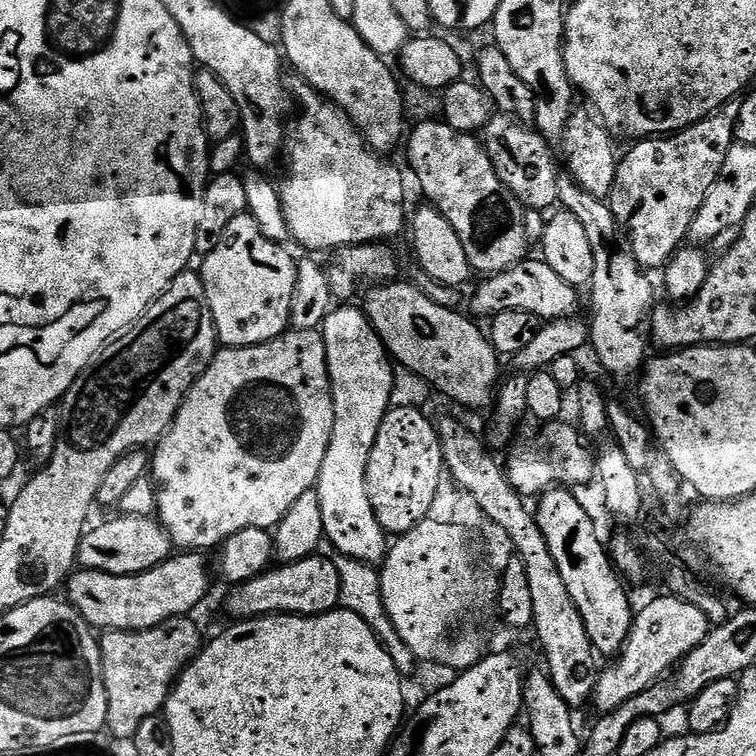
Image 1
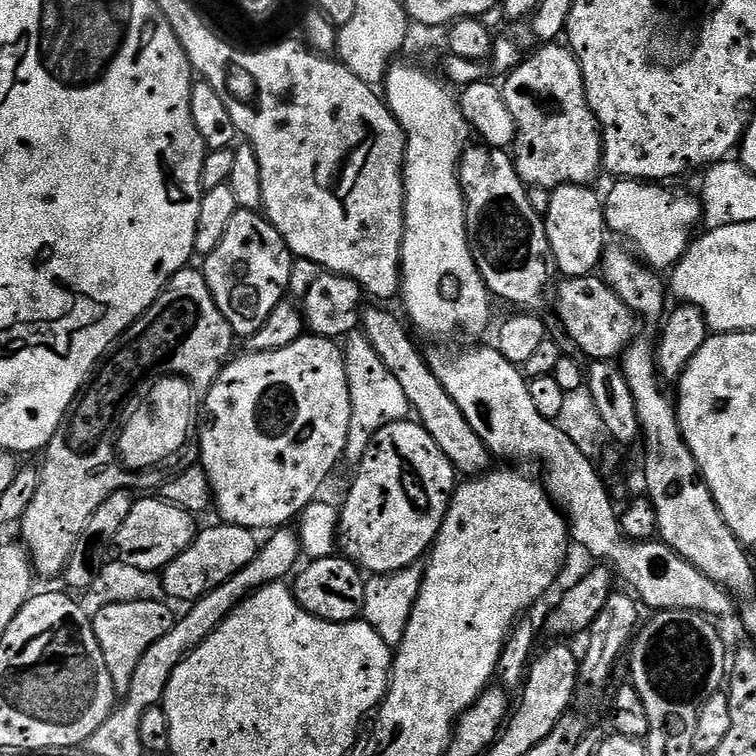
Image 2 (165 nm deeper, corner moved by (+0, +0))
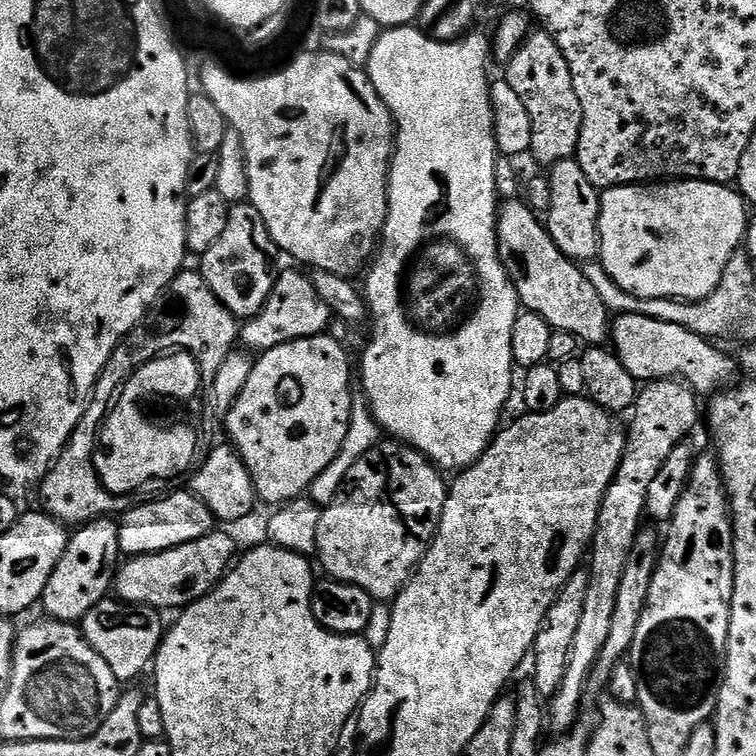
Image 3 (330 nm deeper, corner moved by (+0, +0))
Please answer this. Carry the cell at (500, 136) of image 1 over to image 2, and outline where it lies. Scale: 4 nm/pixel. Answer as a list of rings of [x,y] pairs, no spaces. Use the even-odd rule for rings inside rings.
[[[560,42],[545,43],[536,49],[538,50],[532,57],[522,59],[507,74],[503,81],[505,84],[502,84],[504,101],[506,106],[510,106],[510,114],[514,114],[516,123],[514,159],[518,174],[525,185],[549,190],[560,188],[564,184],[591,185],[596,171],[601,171],[604,146],[596,116],[588,109],[580,63],[576,61],[571,48]]]

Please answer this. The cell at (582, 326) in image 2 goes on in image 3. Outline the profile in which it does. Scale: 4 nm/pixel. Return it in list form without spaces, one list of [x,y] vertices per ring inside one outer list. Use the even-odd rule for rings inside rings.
[[[620,314],[617,315],[610,326],[610,340],[615,348],[619,360],[632,377],[641,383],[651,383],[657,379],[675,379],[678,377],[683,380],[697,395],[706,396],[725,389],[727,384],[737,375],[738,364],[726,354],[720,352],[707,337],[694,334],[693,331],[683,329],[672,322],[661,322],[658,319],[647,318],[640,314]]]

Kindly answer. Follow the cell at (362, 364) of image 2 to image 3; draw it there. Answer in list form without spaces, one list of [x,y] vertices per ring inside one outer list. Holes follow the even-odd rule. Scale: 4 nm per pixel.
[[[355,395],[352,399],[350,426],[347,427],[346,438],[343,439],[342,450],[336,456],[334,462],[330,464],[311,484],[308,496],[309,498],[301,498],[299,500],[289,500],[288,503],[279,505],[275,509],[276,512],[268,520],[268,536],[273,545],[278,548],[285,548],[291,552],[301,554],[312,554],[316,550],[316,539],[318,538],[318,522],[320,521],[320,513],[322,508],[336,497],[340,491],[341,485],[344,484],[345,476],[350,472],[355,462],[362,459],[379,443],[380,427],[376,420],[373,419],[371,409],[367,405],[367,401],[363,395]]]

